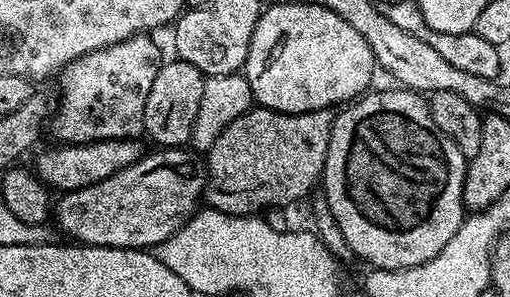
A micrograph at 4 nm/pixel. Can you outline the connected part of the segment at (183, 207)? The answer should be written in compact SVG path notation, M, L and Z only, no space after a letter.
M181 147L154 149L154 152L143 154L128 169L120 169L120 173L112 173L99 183L81 187L78 191L68 191L56 203L56 219L67 231L71 240L87 247L137 247L153 249L163 243L172 233L182 228L187 218L194 214L204 195L204 175L194 164L195 156Z

